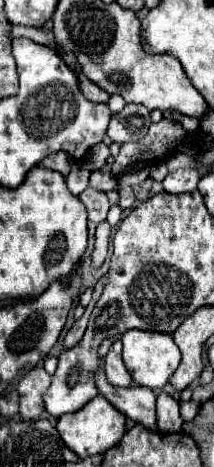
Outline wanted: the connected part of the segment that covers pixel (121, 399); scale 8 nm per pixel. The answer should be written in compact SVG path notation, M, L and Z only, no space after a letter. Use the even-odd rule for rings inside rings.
M100 368L94 372L94 384L98 392L104 394L106 400L112 402L114 408L118 408L126 418L140 422L146 428L156 428L156 404L154 392L150 388L116 388L106 380L106 374Z

